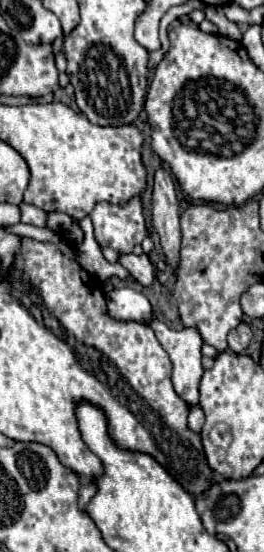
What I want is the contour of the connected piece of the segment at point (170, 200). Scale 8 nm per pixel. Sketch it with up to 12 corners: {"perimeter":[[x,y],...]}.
{"perimeter":[[155,175],[151,217],[165,261],[175,271],[181,249],[175,185]]}

